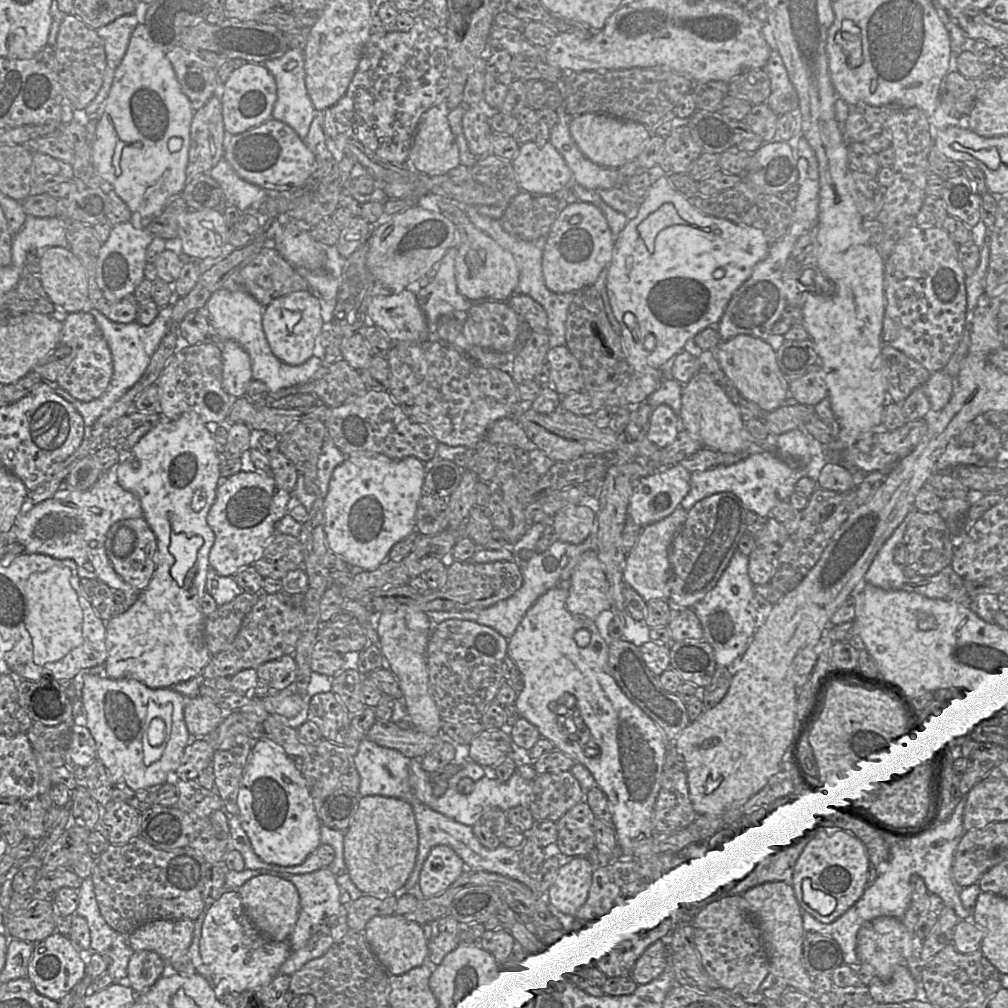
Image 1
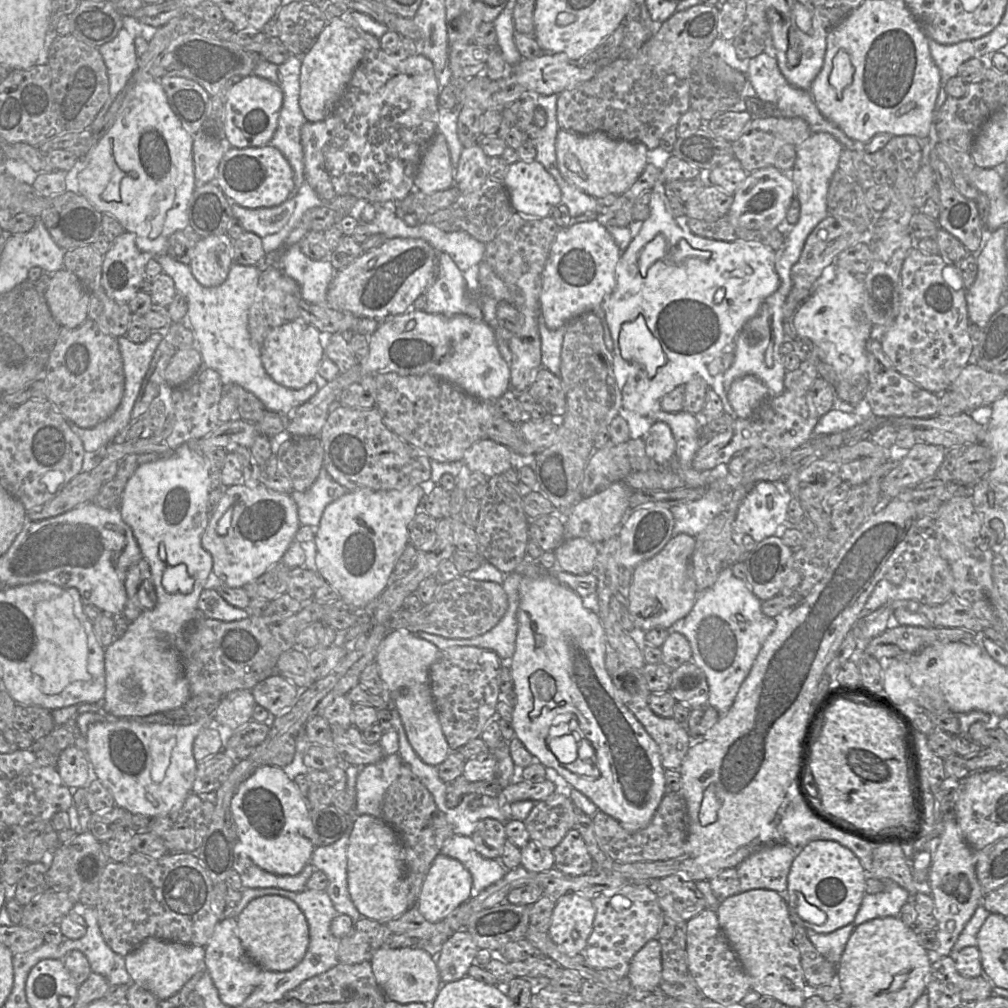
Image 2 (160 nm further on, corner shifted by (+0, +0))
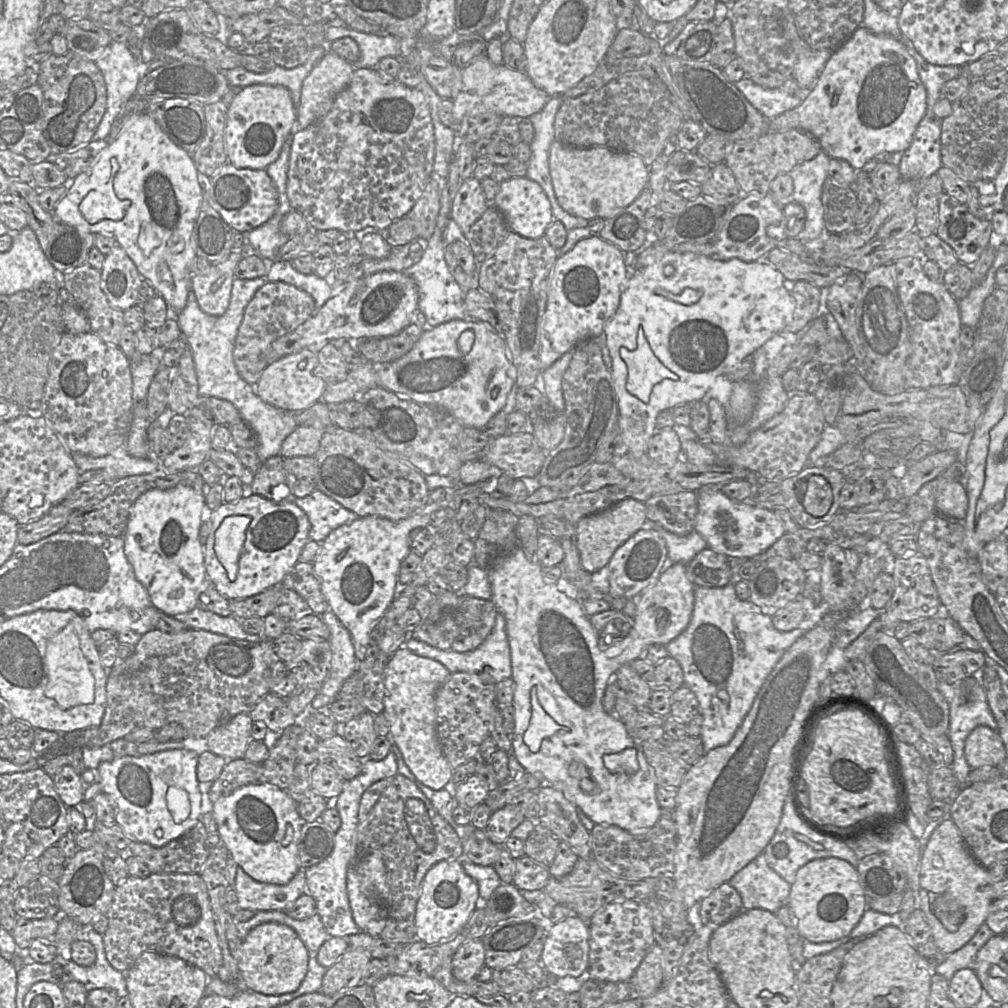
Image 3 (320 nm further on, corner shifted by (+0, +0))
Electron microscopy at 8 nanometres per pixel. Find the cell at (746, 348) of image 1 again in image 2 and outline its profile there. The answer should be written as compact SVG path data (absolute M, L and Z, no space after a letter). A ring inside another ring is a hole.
M753 375L735 379L728 391L729 403L740 419L750 417L769 398L768 388Z

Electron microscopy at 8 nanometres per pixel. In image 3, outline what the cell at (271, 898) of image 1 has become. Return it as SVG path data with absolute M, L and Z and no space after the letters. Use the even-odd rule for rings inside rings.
M267 922L254 927L242 940L239 971L244 985L264 995L281 995L296 991L306 976L308 951L290 927Z

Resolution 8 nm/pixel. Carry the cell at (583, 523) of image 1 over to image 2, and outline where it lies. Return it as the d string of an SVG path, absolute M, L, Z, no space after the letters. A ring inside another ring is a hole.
M585 538L565 539L555 550L557 567L574 575L594 572L597 545Z

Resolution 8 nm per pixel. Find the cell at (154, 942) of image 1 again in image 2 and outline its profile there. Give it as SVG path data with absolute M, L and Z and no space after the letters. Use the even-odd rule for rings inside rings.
M149 937L125 957L125 965L131 982L151 992L159 1002L177 994L198 971L205 972L205 949Z

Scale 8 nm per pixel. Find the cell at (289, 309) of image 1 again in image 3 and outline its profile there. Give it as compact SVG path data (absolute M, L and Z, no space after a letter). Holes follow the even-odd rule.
M309 349L287 355L268 364L256 384L256 394L265 402L285 410L303 411L322 400L326 383L315 375L318 365L316 352Z

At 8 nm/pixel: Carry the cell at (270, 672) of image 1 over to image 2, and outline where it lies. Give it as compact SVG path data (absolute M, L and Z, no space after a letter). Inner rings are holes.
M275 672L256 684L251 691L255 703L276 717L294 704L300 693L300 688Z

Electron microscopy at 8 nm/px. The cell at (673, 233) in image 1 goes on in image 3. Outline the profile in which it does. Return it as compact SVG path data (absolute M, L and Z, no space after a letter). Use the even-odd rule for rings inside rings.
M667 252L654 263L634 272L627 280L622 291L619 307L614 316L605 325L607 347L612 358L612 377L619 400L619 427L624 450L635 457L648 454L649 442L656 432L656 420L664 410L673 410L680 404L694 404L707 400L707 393L716 377L729 375L741 362L752 357L755 350L763 346L774 335L783 332L792 321L796 302L791 294L791 287L784 275L765 260L745 262L738 258L727 261L716 260L710 256L692 252Z

